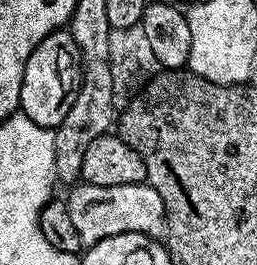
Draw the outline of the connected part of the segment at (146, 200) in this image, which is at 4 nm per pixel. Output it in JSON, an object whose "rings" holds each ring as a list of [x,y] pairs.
{"rings":[[[81,182],[70,187],[68,192],[71,223],[75,226],[82,245],[98,244],[103,242],[103,238],[128,232],[157,238],[165,231],[163,198],[159,198],[159,194],[155,194],[155,190],[147,182],[127,186],[95,186]]]}

